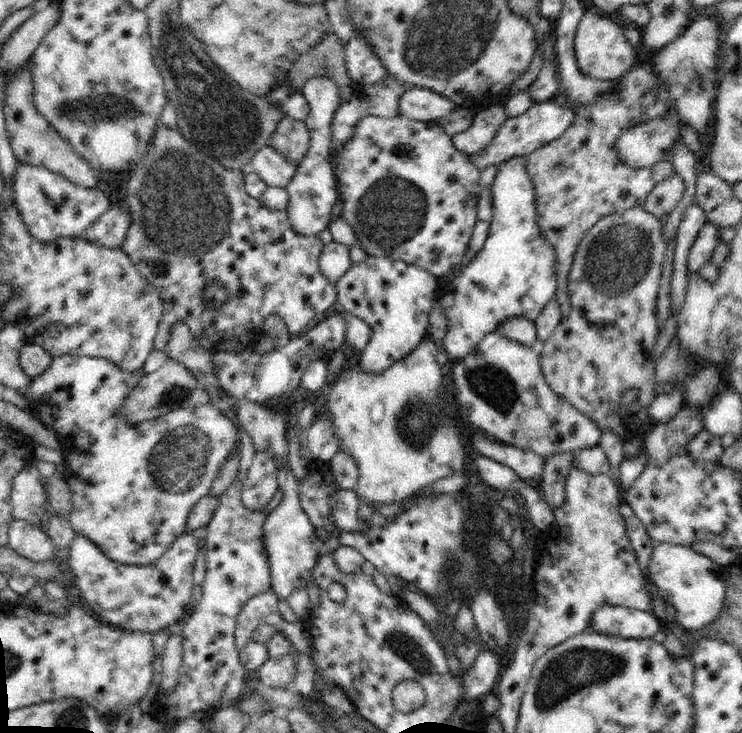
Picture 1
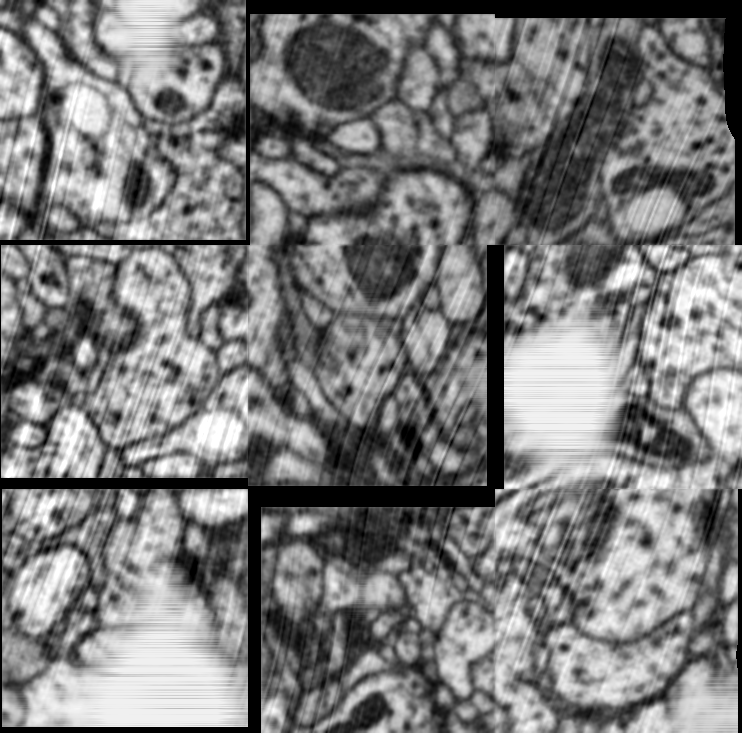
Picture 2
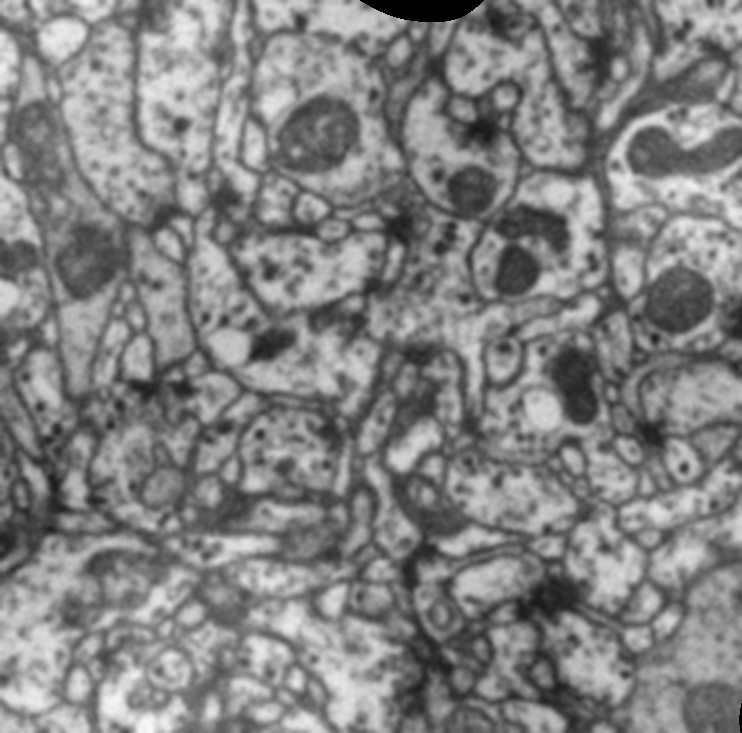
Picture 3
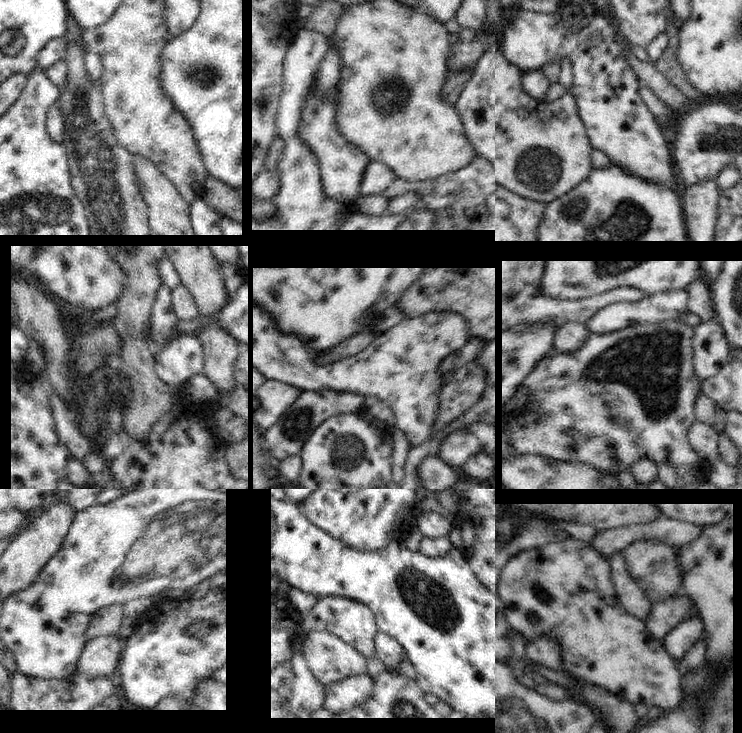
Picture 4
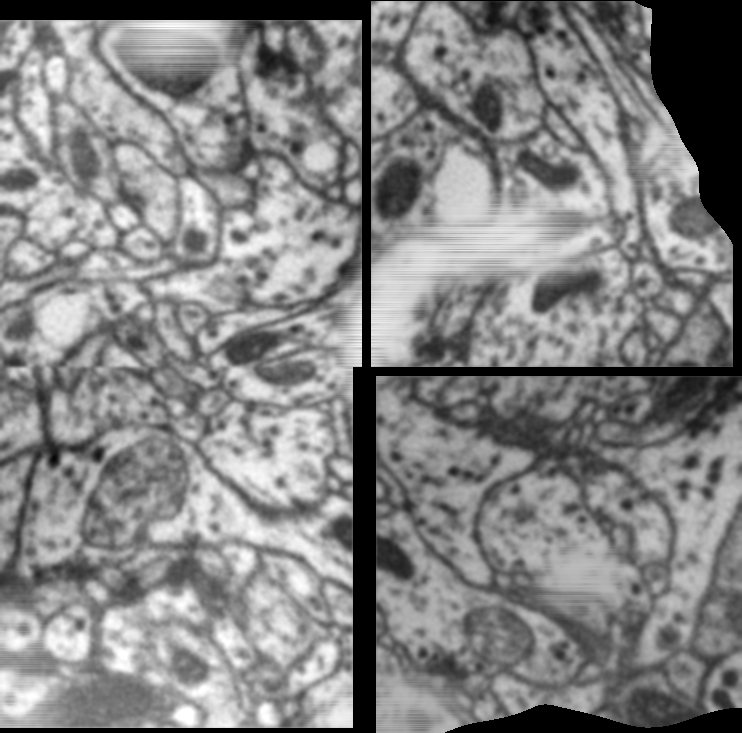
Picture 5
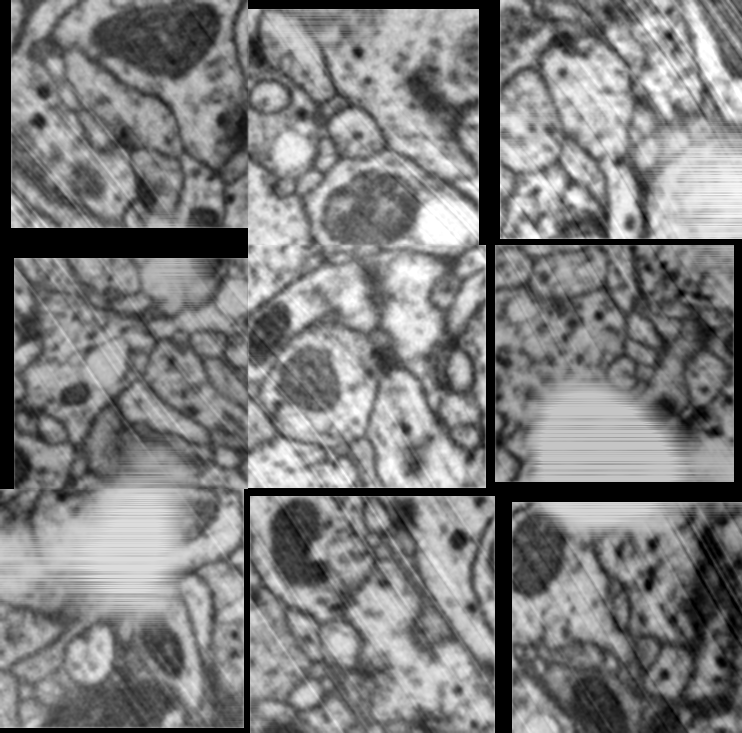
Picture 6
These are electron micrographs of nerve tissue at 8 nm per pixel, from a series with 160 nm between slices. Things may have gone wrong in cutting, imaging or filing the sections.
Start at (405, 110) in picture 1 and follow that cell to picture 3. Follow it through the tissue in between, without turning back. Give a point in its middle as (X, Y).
(310, 209)

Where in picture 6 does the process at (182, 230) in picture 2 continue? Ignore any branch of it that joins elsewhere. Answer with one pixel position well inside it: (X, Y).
(381, 207)

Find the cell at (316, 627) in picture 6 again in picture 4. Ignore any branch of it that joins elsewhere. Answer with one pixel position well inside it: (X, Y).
(355, 623)

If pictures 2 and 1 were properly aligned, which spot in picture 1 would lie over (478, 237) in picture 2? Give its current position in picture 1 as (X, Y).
(306, 168)

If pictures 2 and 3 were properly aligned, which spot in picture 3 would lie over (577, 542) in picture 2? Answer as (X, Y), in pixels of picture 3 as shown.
(68, 608)

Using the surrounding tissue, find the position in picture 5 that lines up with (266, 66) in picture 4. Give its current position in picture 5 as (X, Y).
(223, 65)

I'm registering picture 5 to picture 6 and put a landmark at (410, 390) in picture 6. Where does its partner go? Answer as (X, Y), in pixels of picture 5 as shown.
(416, 380)

